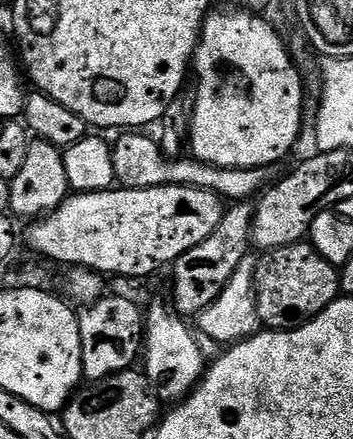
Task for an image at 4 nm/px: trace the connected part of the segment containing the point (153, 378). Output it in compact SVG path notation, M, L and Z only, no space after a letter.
M157 303L150 311L147 311L147 322L143 327L143 374L151 385L151 389L157 394L158 399L165 405L176 405L181 400L186 399L194 391L201 381L201 376L207 370L207 358L201 352L201 347L197 344L194 328L189 328L186 320L172 306Z

